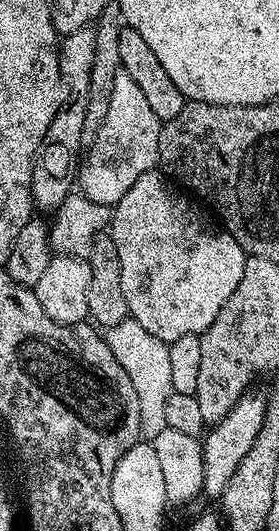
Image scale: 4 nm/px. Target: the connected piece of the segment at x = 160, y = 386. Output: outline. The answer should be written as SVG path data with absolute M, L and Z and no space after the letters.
M130 317L118 325L107 328L106 338L110 345L110 353L118 357L118 365L126 369L126 377L130 377L130 385L134 385L134 393L138 393L138 409L140 410L140 434L145 440L152 440L166 429L166 400L172 395L170 385L170 353L168 344L154 333L146 333L138 321Z

